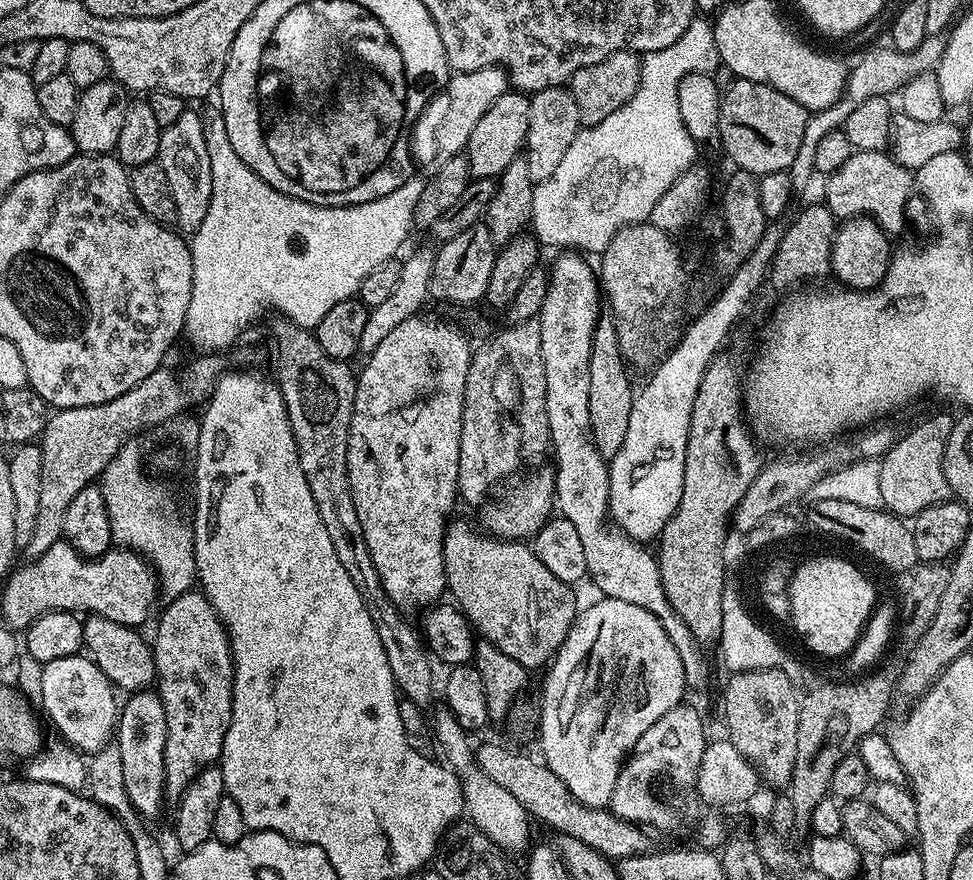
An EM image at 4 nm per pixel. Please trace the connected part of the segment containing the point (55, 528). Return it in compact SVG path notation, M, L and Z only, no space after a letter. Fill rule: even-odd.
M216 354L197 355L200 357L189 366L188 373L184 376L184 384L180 384L179 378L168 369L168 366L161 366L154 370L154 374L150 374L150 378L142 378L142 382L137 386L111 399L110 402L100 403L98 406L61 408L49 415L38 442L42 450L41 493L38 494L38 513L37 521L34 522L34 531L30 542L22 548L23 555L24 552L26 554L25 557L41 556L54 542L63 537L66 512L71 502L77 497L78 491L93 483L104 472L109 462L117 456L131 438L134 438L132 436L146 428L154 427L155 424L164 424L167 420L173 421L183 413L180 411L187 404L203 405L212 397L216 384L225 371L223 362L212 355Z

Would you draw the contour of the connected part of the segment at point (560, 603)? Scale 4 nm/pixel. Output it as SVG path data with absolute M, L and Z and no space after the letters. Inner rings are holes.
M453 519L444 531L444 573L448 583L447 591L450 596L452 592L451 599L456 607L487 643L498 646L502 654L510 654L510 658L514 658L514 662L518 662L523 668L543 669L564 645L568 631L572 629L578 615L576 596L572 593L575 592L573 585L562 582L562 578L554 578L554 574L550 574L550 570L546 570L546 566L538 562L535 552L527 543L502 540L480 532L468 528L466 521L456 519Z

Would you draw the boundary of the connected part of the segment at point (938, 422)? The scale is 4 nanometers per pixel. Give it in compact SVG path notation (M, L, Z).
M940 412L929 420L921 422L900 440L897 439L885 456L879 457L882 490L882 505L893 516L911 518L917 516L926 506L941 504L952 496L944 473L944 443L950 438L954 423L953 413Z

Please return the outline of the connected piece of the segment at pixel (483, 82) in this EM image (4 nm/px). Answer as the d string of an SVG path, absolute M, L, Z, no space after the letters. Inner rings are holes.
M497 66L483 68L482 70L470 70L469 72L452 72L448 77L446 93L448 92L448 105L444 108L444 117L436 128L436 153L428 164L429 173L442 170L450 158L461 155L468 147L468 139L482 119L482 114L502 98L504 92L509 91L510 77L505 69Z

